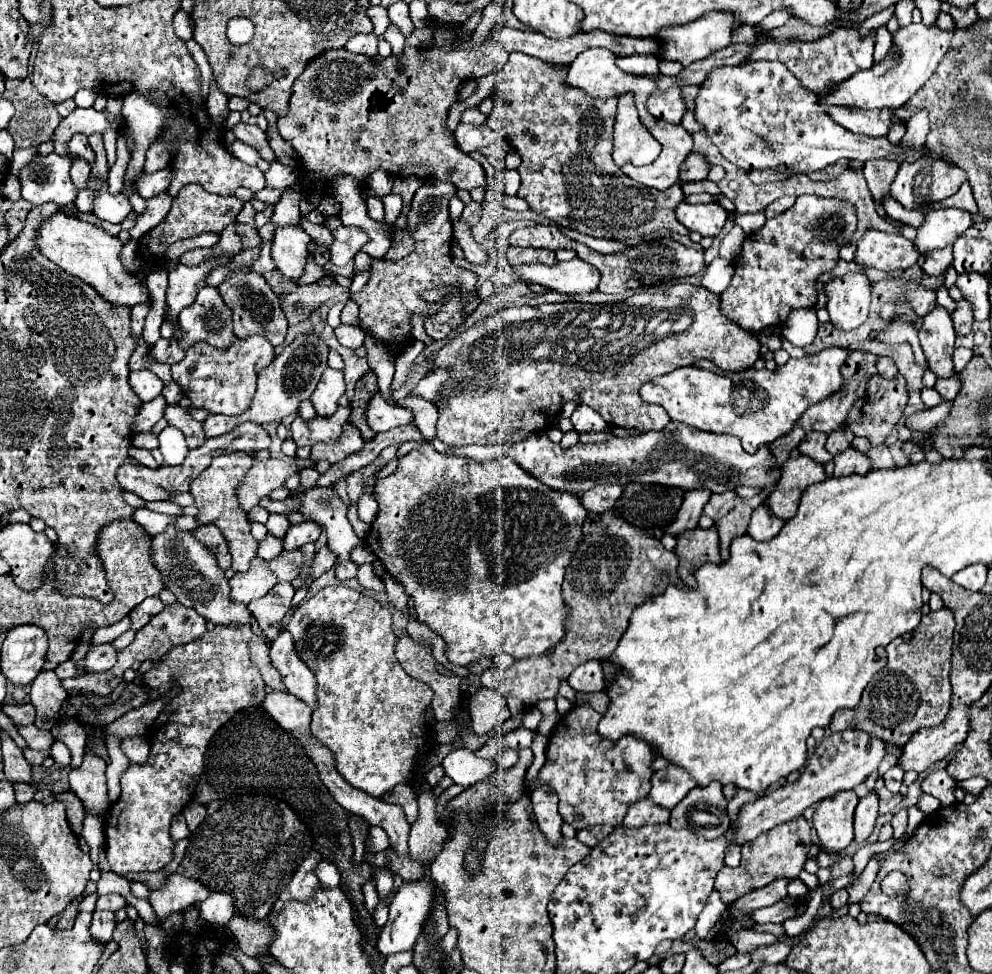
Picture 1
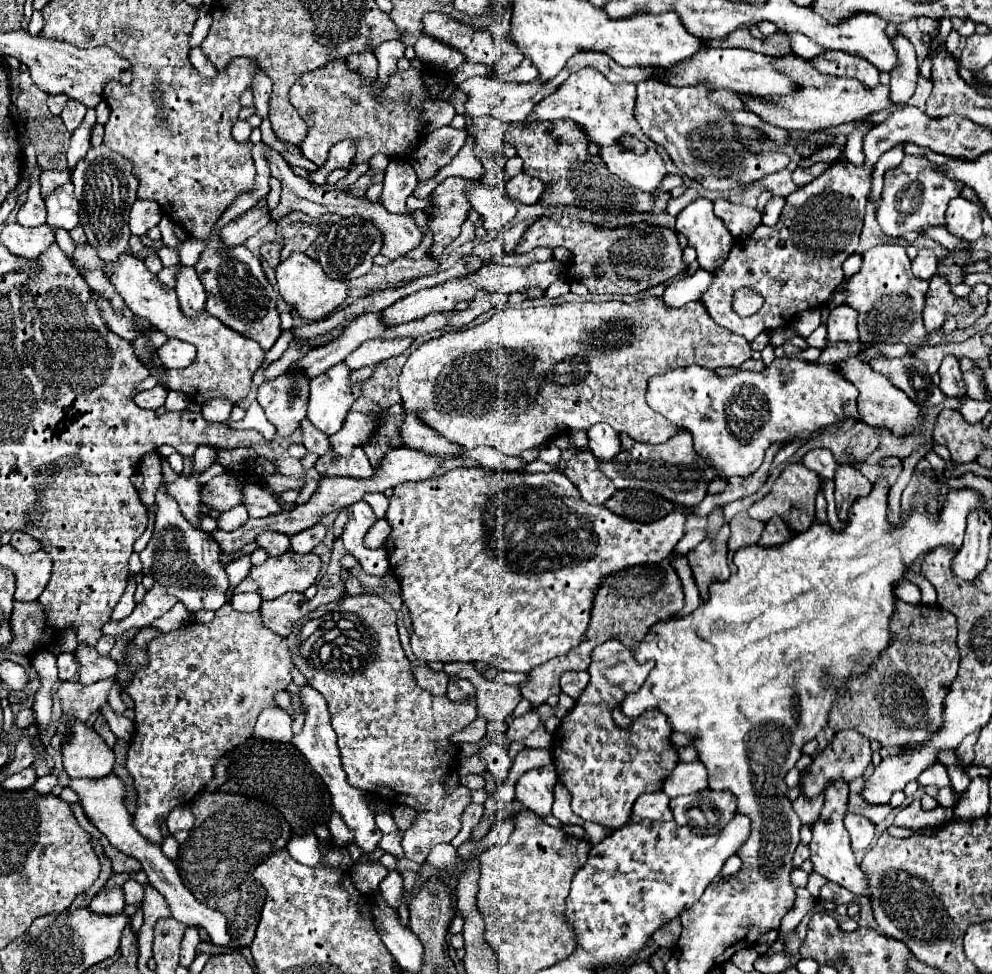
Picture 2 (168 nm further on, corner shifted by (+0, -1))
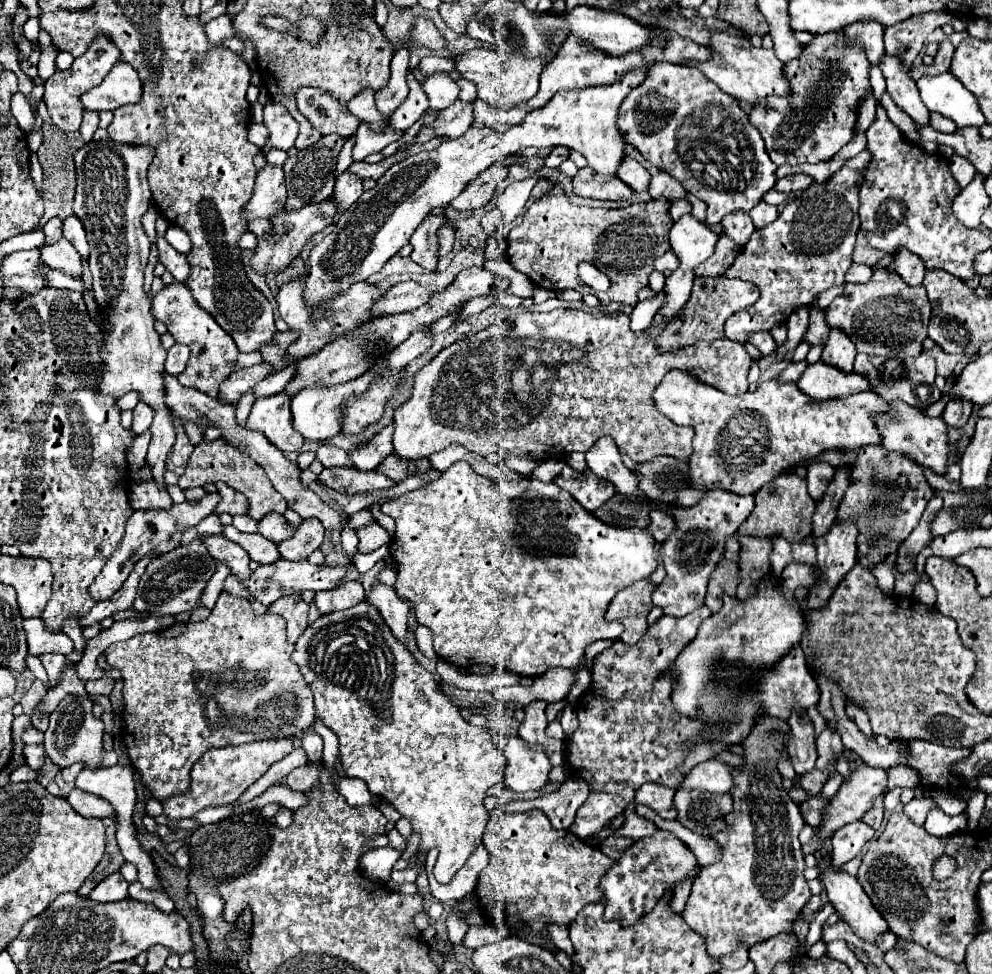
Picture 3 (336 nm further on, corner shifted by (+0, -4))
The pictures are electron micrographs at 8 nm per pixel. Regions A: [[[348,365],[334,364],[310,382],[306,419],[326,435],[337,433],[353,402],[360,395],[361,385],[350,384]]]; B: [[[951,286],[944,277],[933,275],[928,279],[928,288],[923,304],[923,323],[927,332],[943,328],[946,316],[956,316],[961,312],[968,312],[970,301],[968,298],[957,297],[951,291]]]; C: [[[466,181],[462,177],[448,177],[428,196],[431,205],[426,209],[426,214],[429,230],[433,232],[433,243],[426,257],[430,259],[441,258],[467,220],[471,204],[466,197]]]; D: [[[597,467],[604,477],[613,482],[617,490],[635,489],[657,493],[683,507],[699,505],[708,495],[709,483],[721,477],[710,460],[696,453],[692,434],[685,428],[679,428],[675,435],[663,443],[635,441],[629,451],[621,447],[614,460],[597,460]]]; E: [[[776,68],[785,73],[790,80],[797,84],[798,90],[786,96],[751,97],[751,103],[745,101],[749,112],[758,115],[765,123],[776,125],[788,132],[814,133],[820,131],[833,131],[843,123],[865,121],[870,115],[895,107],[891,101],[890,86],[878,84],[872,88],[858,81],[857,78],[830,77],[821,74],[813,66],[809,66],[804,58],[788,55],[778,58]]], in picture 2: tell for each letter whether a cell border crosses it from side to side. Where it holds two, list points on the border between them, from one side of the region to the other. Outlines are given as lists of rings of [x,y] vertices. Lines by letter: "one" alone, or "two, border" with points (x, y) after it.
A: one
B: one
C: one
D: one
E: one

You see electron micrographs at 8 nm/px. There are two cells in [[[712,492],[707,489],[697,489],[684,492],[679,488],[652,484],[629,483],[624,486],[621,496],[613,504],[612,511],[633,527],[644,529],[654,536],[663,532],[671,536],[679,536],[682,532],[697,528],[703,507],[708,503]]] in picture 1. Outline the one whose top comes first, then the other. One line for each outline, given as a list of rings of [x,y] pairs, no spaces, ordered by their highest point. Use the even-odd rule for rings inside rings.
[[[629,483],[613,504],[612,511],[633,527],[660,536],[673,522],[685,492],[679,488]]]
[[[697,489],[685,492],[683,502],[673,522],[670,522],[663,531],[671,536],[679,536],[682,532],[697,528],[702,515],[703,507],[708,503],[712,492],[707,489]]]

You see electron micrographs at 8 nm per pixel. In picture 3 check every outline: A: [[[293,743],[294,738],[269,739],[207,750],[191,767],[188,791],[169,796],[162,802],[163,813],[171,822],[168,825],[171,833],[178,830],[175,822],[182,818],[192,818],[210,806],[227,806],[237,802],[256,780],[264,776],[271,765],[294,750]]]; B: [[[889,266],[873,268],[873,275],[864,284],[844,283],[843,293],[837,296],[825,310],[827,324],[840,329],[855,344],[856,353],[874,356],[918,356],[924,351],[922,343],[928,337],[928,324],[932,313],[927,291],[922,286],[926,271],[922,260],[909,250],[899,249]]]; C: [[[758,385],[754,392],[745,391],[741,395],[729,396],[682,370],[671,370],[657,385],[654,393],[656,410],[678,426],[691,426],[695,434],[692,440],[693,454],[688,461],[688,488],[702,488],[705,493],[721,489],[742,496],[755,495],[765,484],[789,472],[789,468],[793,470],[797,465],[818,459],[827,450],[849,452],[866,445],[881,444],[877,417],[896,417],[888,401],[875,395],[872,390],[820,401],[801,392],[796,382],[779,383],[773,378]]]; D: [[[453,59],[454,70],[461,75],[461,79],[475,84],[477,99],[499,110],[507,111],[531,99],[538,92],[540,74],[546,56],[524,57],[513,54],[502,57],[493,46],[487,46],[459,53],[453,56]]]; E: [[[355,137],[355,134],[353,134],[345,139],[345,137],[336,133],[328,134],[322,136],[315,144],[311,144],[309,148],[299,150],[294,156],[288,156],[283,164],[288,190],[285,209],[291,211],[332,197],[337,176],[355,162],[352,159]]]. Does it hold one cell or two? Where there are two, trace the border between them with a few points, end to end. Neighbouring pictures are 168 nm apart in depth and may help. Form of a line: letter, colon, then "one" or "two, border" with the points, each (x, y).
A: one
B: two, border (886, 268), (889, 272), (895, 272), (909, 285), (921, 285)
C: one
D: one
E: two, border (346, 139), (336, 156), (336, 163), (334, 165), (334, 175), (336, 177)

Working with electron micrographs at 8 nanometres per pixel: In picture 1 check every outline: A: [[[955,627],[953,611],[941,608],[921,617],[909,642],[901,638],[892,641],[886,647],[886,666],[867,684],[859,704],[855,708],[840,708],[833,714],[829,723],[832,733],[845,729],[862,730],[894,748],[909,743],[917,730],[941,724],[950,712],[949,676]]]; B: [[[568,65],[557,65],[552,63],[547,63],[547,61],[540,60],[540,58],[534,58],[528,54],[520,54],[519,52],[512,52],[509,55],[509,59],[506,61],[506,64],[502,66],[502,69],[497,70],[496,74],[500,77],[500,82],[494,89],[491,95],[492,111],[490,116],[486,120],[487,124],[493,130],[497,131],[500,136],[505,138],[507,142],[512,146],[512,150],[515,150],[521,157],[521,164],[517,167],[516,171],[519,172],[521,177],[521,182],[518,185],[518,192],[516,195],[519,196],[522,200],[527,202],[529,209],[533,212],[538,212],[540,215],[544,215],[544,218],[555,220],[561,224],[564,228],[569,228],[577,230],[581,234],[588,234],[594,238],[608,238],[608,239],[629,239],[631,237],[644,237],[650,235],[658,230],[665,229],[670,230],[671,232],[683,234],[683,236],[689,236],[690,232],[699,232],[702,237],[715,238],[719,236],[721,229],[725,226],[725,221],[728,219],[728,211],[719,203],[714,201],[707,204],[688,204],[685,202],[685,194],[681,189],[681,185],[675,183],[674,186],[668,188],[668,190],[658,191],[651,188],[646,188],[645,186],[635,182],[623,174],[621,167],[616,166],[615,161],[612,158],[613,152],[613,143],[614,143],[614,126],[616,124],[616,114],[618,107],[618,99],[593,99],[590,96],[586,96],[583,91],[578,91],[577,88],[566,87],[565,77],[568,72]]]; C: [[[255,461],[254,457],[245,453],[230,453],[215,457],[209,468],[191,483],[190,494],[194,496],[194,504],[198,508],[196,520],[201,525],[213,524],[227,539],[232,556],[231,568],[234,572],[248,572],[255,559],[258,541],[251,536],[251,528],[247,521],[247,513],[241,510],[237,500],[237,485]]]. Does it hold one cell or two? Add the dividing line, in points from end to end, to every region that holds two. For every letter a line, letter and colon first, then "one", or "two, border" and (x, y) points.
A: one
B: two, border (684, 201), (682, 200), (675, 208), (675, 216), (690, 230)
C: one

